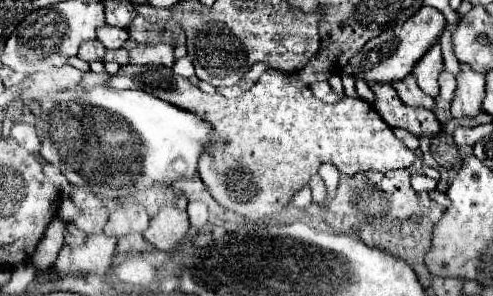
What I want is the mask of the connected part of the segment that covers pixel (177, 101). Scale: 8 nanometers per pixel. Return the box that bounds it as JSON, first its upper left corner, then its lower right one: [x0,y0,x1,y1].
[108,66,416,220]

